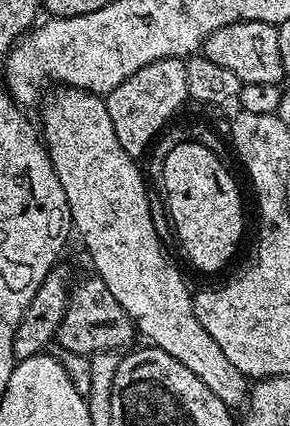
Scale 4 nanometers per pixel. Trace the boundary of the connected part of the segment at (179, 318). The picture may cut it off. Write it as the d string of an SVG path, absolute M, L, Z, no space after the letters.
M57 85L52 90L40 104L43 142L55 169L55 177L59 177L63 193L67 193L67 205L73 218L72 230L76 238L78 235L85 242L85 251L94 265L94 272L107 285L115 301L131 317L134 328L140 334L142 332L150 344L170 353L171 357L187 366L211 389L211 393L215 393L215 397L219 397L219 401L223 401L231 409L240 408L249 397L250 380L242 371L235 369L231 361L227 361L223 349L219 349L219 344L212 340L211 335L194 316L192 290L189 291L180 271L161 252L161 235L153 220L153 207L149 204L145 179L137 168L138 160L119 145L119 137L115 137L115 125L111 125L111 116L107 114L104 98L78 87Z

